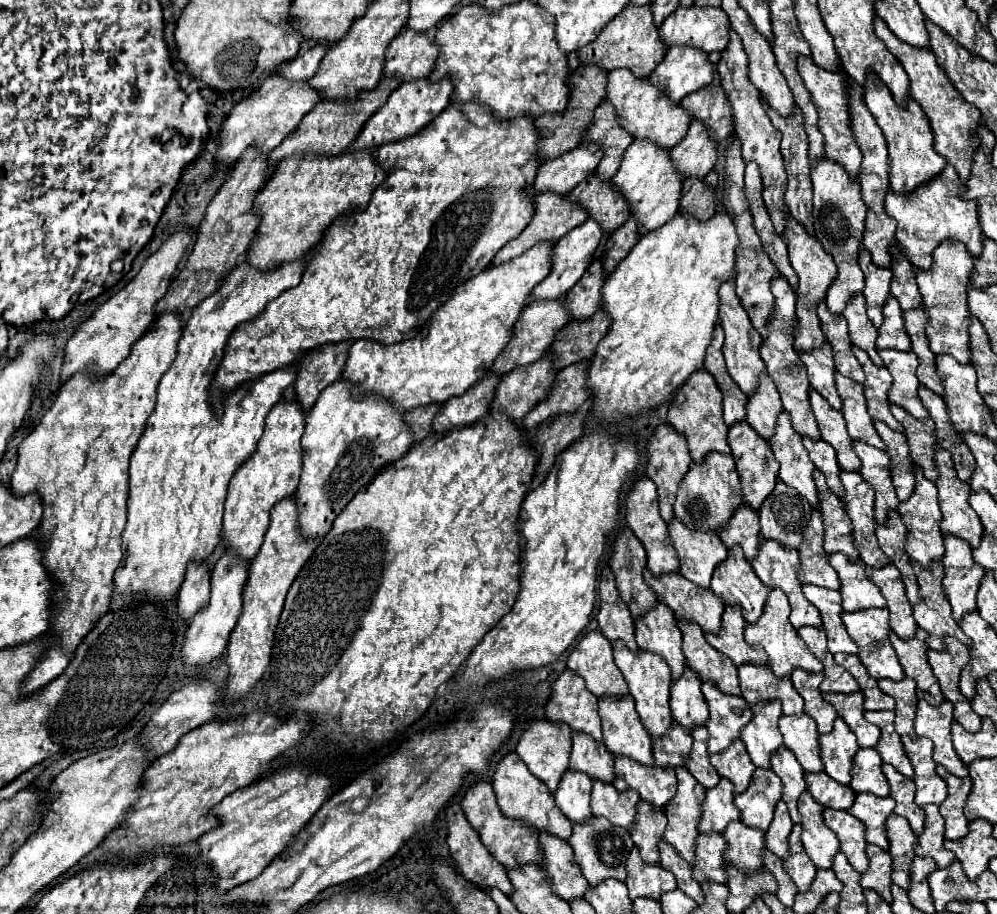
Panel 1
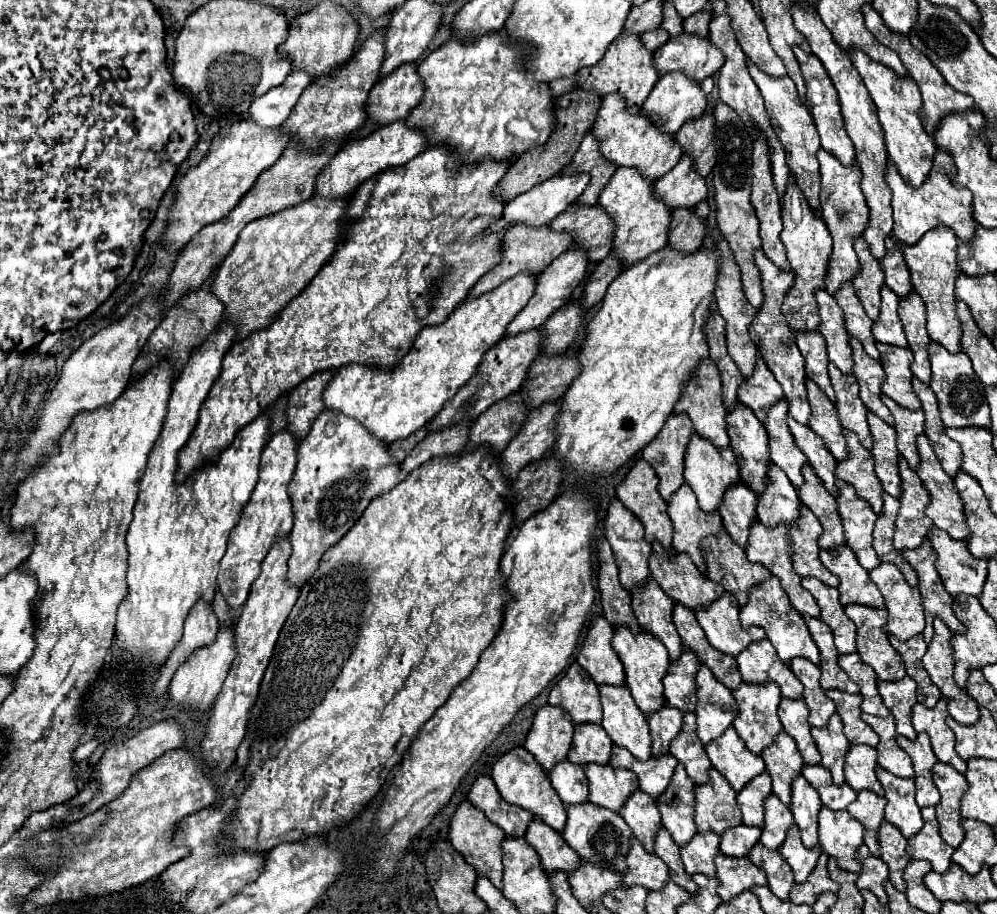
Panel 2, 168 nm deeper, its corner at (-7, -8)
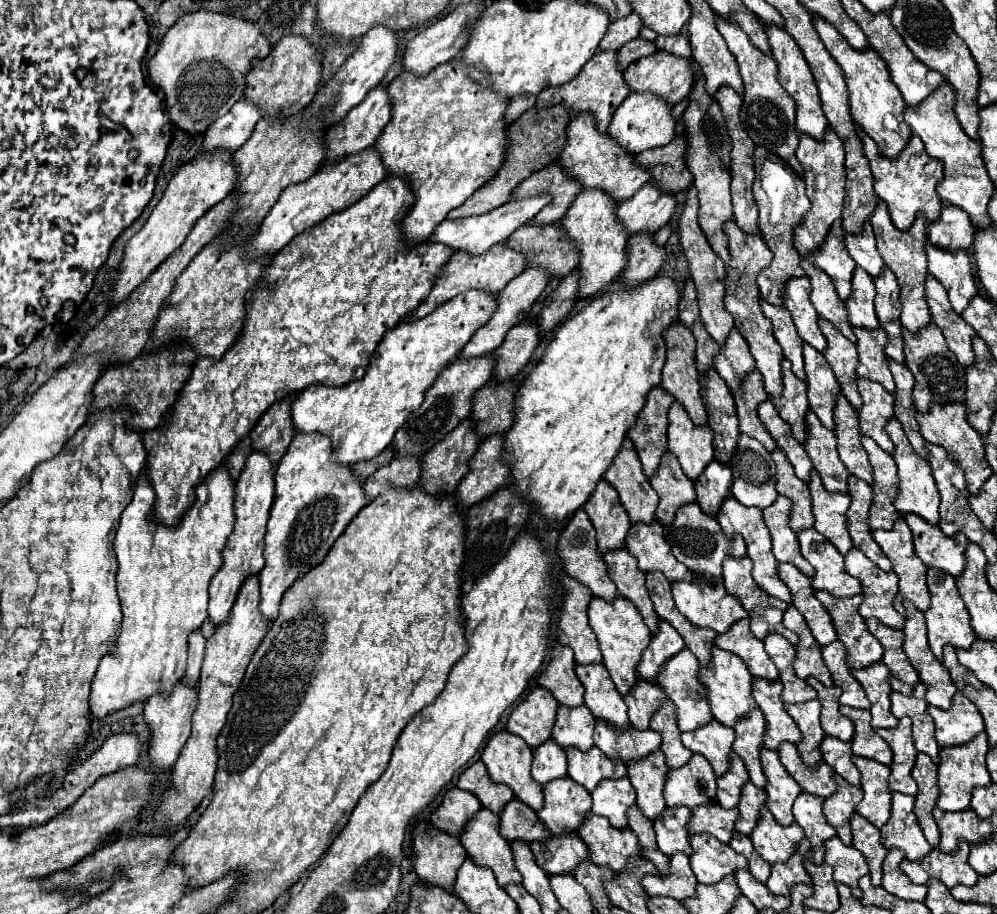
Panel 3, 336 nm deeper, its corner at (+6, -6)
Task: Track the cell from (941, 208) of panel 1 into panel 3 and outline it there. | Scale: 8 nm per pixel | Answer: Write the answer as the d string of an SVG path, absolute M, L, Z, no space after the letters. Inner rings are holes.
M857 124L855 130L863 142L863 154L869 160L869 168L875 180L875 194L881 200L885 200L895 228L907 230L913 224L917 212L923 212L927 220L937 220L941 214L941 198L935 188L943 178L943 162L931 158L923 148L921 138L917 138L915 134L911 136L905 150L897 158L885 158L883 154L879 154L879 148L873 142L873 138L869 138Z

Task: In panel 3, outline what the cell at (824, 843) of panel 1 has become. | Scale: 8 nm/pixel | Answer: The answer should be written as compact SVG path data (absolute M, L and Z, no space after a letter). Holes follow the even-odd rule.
M765 746L759 752L763 774L767 778L765 792L767 792L767 810L773 814L773 818L787 826L793 822L791 806L795 798L801 794L799 784L791 778L791 774L785 770L785 766L779 762L779 754L775 750L767 750Z

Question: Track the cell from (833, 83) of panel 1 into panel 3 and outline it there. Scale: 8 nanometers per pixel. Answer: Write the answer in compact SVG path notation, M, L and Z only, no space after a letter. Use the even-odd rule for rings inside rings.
M767 26L765 28L769 46L771 46L771 54L777 60L777 80L779 84L789 92L789 96L795 100L797 110L799 110L799 122L797 122L797 130L801 134L809 134L813 138L821 138L825 136L825 128L827 128L827 118L821 110L821 102L819 102L819 90L817 84L813 80L813 74L797 46L797 42L779 26Z

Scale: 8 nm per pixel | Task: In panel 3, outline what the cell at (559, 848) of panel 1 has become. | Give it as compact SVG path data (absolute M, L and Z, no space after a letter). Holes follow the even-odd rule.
M513 798L505 810L501 810L501 836L511 840L547 840L551 834L545 828L545 824L537 818L537 814L521 800Z

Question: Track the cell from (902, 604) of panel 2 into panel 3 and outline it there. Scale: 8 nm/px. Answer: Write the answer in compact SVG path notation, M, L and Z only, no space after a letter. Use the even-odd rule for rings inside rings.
M851 548L849 554L845 554L845 570L861 580L863 602L859 606L859 614L863 618L877 618L891 628L903 628L905 618L893 608L899 582L897 574L879 570L857 548Z

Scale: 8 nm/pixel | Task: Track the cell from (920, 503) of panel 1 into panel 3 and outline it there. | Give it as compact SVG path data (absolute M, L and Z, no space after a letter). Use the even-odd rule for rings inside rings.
M861 436L861 444L867 450L873 468L873 502L867 524L871 530L891 530L893 522L899 518L899 512L893 506L893 498L897 494L897 464L893 456L881 450L869 436Z

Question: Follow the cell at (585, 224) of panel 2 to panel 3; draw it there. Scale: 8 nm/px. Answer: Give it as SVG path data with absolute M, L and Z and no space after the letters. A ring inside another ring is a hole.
M557 224L549 226L521 226L507 240L511 250L525 256L527 266L549 270L553 278L565 278L579 264L579 254L569 240L565 240L563 230Z

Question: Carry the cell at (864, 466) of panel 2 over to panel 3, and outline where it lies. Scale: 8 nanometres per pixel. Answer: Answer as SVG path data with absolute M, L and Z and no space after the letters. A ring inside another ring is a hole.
M811 410L805 416L805 430L807 430L807 442L803 446L813 462L813 468L819 472L823 486L827 490L847 492L849 470L839 460L839 454L835 450L837 448L835 434L831 430L825 430L825 426L821 426L819 418Z

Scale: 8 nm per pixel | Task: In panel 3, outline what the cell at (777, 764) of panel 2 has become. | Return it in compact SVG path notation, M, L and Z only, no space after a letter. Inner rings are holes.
M753 708L749 712L749 718L741 718L741 722L733 726L733 730L735 730L733 752L745 762L751 782L763 788L765 776L761 770L761 762L759 762L759 748L763 746L763 730L765 730L763 712L759 708Z

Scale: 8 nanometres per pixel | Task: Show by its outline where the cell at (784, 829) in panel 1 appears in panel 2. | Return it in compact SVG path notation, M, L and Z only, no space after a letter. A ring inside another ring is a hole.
M770 794L764 802L766 808L766 826L762 830L762 838L760 842L768 848L768 850L776 850L784 844L786 840L786 832L794 826L794 818L790 808L786 808L778 796Z

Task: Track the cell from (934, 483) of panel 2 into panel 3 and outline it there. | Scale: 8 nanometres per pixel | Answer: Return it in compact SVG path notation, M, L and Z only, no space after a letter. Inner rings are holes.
M889 418L889 422L885 424L885 430L895 444L893 458L897 462L897 476L899 476L899 490L893 500L893 506L903 514L913 512L913 514L925 518L929 524L937 524L939 522L939 494L937 494L935 480L931 476L927 460L923 460L921 456L915 454L915 450L909 446L909 440L905 438L905 434L901 430L901 424L895 418Z

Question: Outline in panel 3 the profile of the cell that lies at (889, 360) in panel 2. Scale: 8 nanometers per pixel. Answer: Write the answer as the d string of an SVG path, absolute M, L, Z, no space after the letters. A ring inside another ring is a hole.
M853 328L857 336L857 354L859 354L859 366L857 374L869 380L875 380L883 384L887 392L895 392L895 384L887 366L887 356L883 352L887 344L887 334L885 330L865 330L865 328Z

